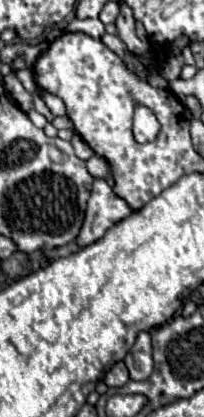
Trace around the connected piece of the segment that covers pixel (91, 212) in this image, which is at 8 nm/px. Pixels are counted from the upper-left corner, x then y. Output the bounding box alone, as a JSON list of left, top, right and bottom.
[78,178,132,246]

